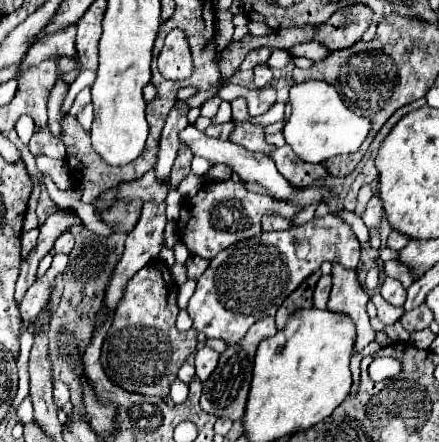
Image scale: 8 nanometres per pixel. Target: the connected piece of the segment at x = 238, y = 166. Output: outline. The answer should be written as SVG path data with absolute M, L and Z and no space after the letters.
M188 126L186 130L182 130L180 140L186 142L186 144L192 148L192 152L194 152L196 156L202 156L202 158L210 160L212 164L226 164L226 166L230 166L230 168L240 176L240 180L244 180L244 182L258 182L258 184L262 184L264 188L272 190L278 198L290 200L290 204L298 204L298 206L304 206L304 208L306 208L306 206L310 206L310 204L314 204L314 202L318 204L318 202L330 200L330 196L334 196L334 194L332 194L330 190L326 190L326 188L302 188L302 190L294 190L294 188L278 174L274 162L272 162L266 154L250 152L250 150L246 150L244 146L238 146L238 144L234 144L234 142L230 142L230 140L208 138L208 136L206 136L204 132L200 132L198 128Z

